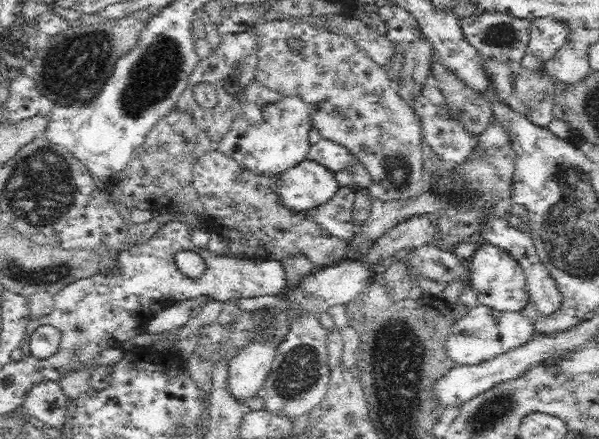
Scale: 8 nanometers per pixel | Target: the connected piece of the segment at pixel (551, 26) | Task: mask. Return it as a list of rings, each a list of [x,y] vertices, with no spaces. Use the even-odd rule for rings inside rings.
[[[538,19],[531,22],[527,53],[532,53],[542,62],[550,60],[564,45],[566,28],[560,22],[550,19]]]

